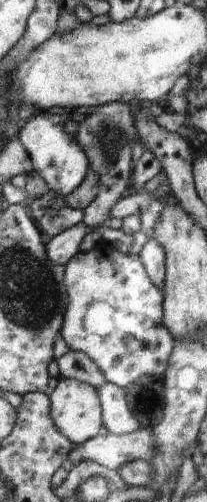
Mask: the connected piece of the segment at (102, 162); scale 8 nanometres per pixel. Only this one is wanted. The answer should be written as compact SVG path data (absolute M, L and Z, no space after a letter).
M112 101L96 105L74 132L73 138L88 157L88 169L98 173L98 195L83 209L83 222L88 229L94 230L98 225L106 224L110 218L110 209L131 189L130 163L132 162L130 141L136 141L137 131L134 125L133 112L135 105L122 101Z

